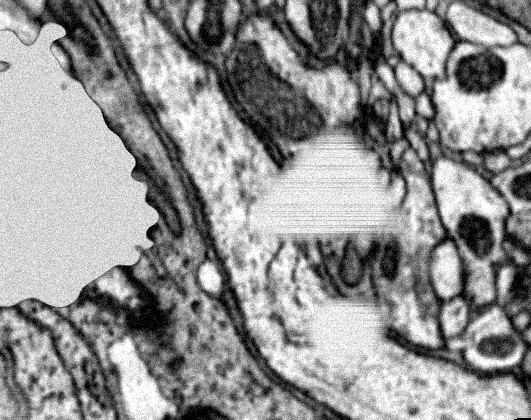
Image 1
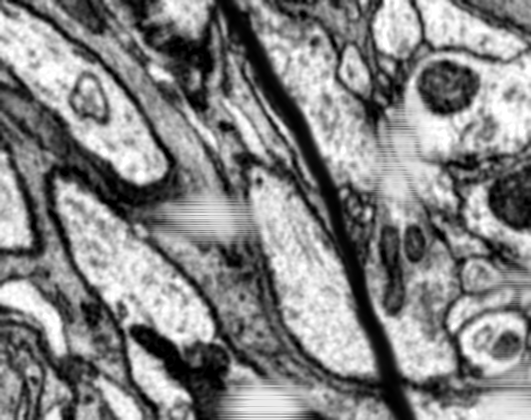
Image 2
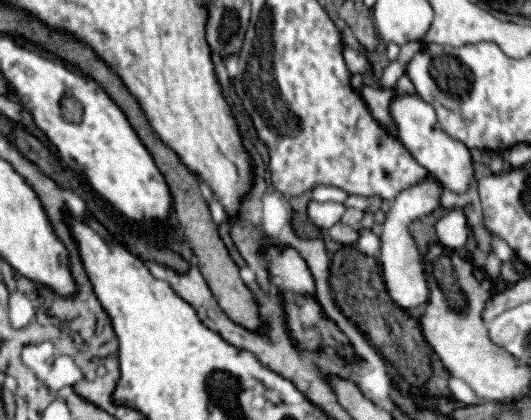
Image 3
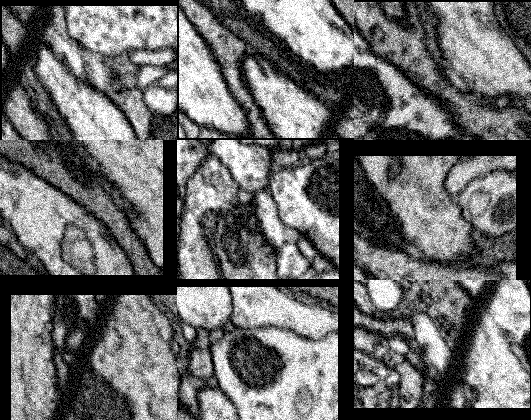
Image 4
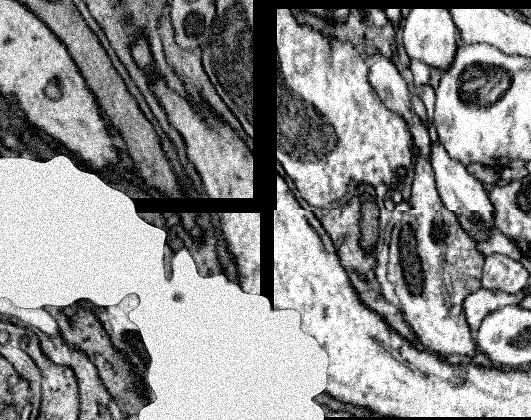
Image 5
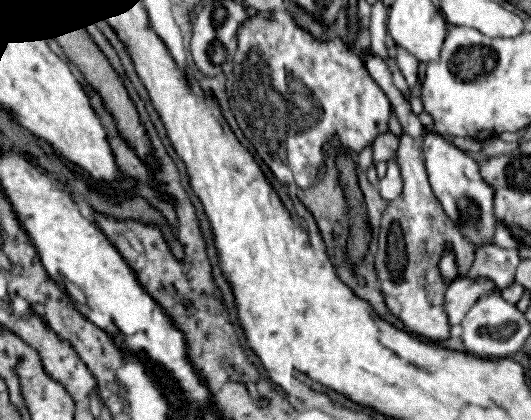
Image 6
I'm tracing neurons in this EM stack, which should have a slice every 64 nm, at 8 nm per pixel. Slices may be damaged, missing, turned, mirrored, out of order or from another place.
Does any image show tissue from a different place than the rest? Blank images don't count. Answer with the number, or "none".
none

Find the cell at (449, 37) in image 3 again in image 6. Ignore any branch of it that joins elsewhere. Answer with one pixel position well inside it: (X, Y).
(463, 9)

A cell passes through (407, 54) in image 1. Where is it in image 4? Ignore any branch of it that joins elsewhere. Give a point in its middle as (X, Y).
(204, 301)

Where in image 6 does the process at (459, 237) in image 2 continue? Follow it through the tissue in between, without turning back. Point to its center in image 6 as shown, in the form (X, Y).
(504, 239)

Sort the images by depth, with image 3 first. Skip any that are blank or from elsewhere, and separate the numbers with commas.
3, 4, 2, 5, 6, 1

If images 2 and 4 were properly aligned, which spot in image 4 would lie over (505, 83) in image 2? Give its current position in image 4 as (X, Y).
(316, 359)

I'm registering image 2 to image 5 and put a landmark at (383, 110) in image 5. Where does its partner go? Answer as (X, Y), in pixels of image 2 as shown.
(352, 107)

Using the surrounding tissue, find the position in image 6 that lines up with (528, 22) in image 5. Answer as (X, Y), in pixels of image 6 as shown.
(509, 6)

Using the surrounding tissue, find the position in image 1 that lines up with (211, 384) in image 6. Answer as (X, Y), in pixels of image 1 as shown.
(209, 369)

